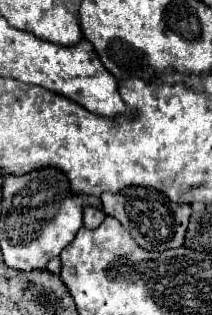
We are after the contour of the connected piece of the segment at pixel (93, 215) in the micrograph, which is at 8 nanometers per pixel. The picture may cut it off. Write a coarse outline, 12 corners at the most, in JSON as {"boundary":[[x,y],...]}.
{"boundary":[[84,206],[84,226],[98,228],[106,214],[98,208]]}

